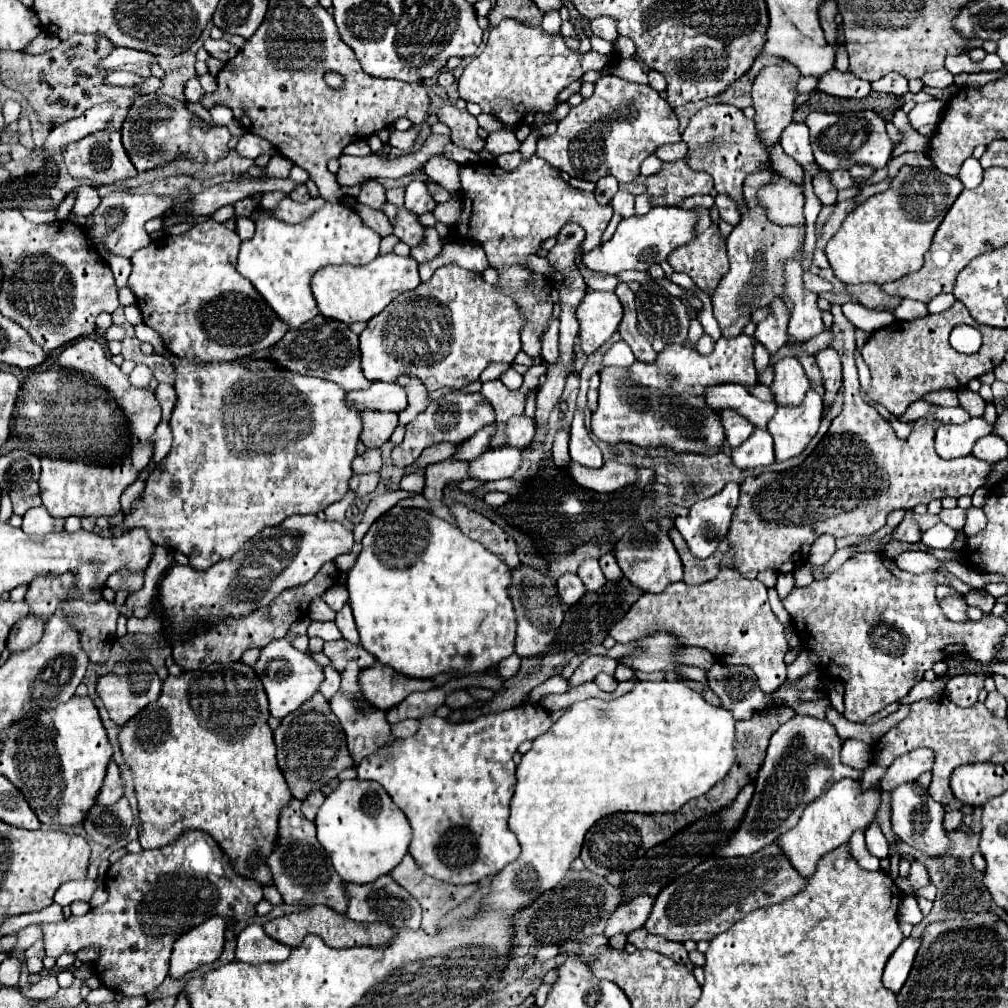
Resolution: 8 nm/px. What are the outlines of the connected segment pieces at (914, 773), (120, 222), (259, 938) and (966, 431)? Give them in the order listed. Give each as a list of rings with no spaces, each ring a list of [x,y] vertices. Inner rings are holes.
[[[915,748],[899,758],[889,766],[887,774],[879,782],[881,790],[889,792],[905,782],[915,782],[923,772],[929,772],[933,768],[935,752],[931,748]]]
[[[111,192],[109,196],[101,198],[97,212],[93,212],[95,226],[84,229],[89,236],[89,246],[96,248],[100,243],[103,243],[109,252],[113,252],[117,256],[133,256],[139,248],[145,248],[151,242],[143,224],[151,218],[163,216],[167,210],[173,208],[173,204],[185,202],[185,200],[189,200],[189,196],[173,198],[173,196],[159,196],[159,194]]]
[[[261,924],[247,926],[237,936],[235,960],[247,964],[265,964],[265,962],[281,962],[289,956],[291,948],[269,938]]]
[[[969,418],[963,424],[943,424],[935,434],[935,450],[947,460],[969,456],[973,444],[987,434],[991,434],[991,424],[983,418]]]

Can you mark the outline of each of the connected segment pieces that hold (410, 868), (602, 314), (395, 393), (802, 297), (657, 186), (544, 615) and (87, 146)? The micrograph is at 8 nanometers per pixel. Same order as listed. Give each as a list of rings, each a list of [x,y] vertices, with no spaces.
[[[405,854],[401,864],[395,866],[389,872],[389,876],[421,904],[423,908],[421,928],[429,934],[433,934],[439,928],[437,924],[439,918],[443,918],[451,908],[461,904],[465,898],[469,898],[477,890],[475,884],[453,886],[453,884],[445,884],[441,880],[427,876],[415,864],[411,854]]]
[[[589,290],[577,308],[577,320],[581,324],[579,342],[583,352],[597,352],[617,332],[621,318],[623,306],[615,292]]]
[[[373,382],[367,390],[353,390],[349,400],[363,410],[403,412],[407,406],[407,388],[399,382]]]
[[[802,249],[797,252],[793,260],[785,262],[783,294],[793,304],[789,318],[789,336],[793,336],[799,342],[807,342],[815,334],[823,332],[825,326],[821,320],[821,310],[817,308],[819,296],[803,286],[801,258],[803,258]]]
[[[681,158],[663,162],[657,174],[647,176],[645,186],[651,206],[677,206],[689,196],[709,194],[713,190],[713,178],[709,172],[693,170],[687,164],[687,158]]]
[[[517,566],[511,568],[511,584],[509,586],[509,598],[515,606],[517,614],[517,640],[515,640],[515,652],[525,658],[525,656],[537,656],[545,654],[547,646],[553,642],[553,632],[563,620],[563,610],[561,610],[561,600],[555,588],[555,582],[543,574],[541,570],[535,570],[531,566]]]
[[[101,130],[101,132],[89,134],[77,142],[71,142],[63,148],[63,158],[65,158],[65,164],[67,164],[69,174],[73,178],[89,178],[89,180],[97,182],[95,186],[113,184],[117,180],[123,180],[123,178],[137,174],[137,170],[133,168],[123,144],[121,144],[119,130]]]

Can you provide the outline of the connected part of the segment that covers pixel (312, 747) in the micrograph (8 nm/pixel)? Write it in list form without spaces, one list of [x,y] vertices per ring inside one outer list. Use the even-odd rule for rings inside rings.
[[[317,692],[301,708],[281,720],[281,726],[275,730],[275,744],[279,768],[293,798],[299,800],[305,800],[305,796],[313,790],[321,790],[329,780],[337,778],[341,770],[353,766],[353,758],[349,756],[345,742],[345,732],[341,732],[341,724],[337,716],[333,716],[329,702],[321,692]]]

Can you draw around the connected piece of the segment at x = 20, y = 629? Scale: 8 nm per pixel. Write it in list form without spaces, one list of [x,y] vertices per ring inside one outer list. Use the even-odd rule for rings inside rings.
[[[27,614],[9,632],[7,646],[11,652],[23,650],[23,648],[33,646],[37,640],[41,640],[41,636],[43,636],[43,620],[39,620],[39,616],[35,614]]]

